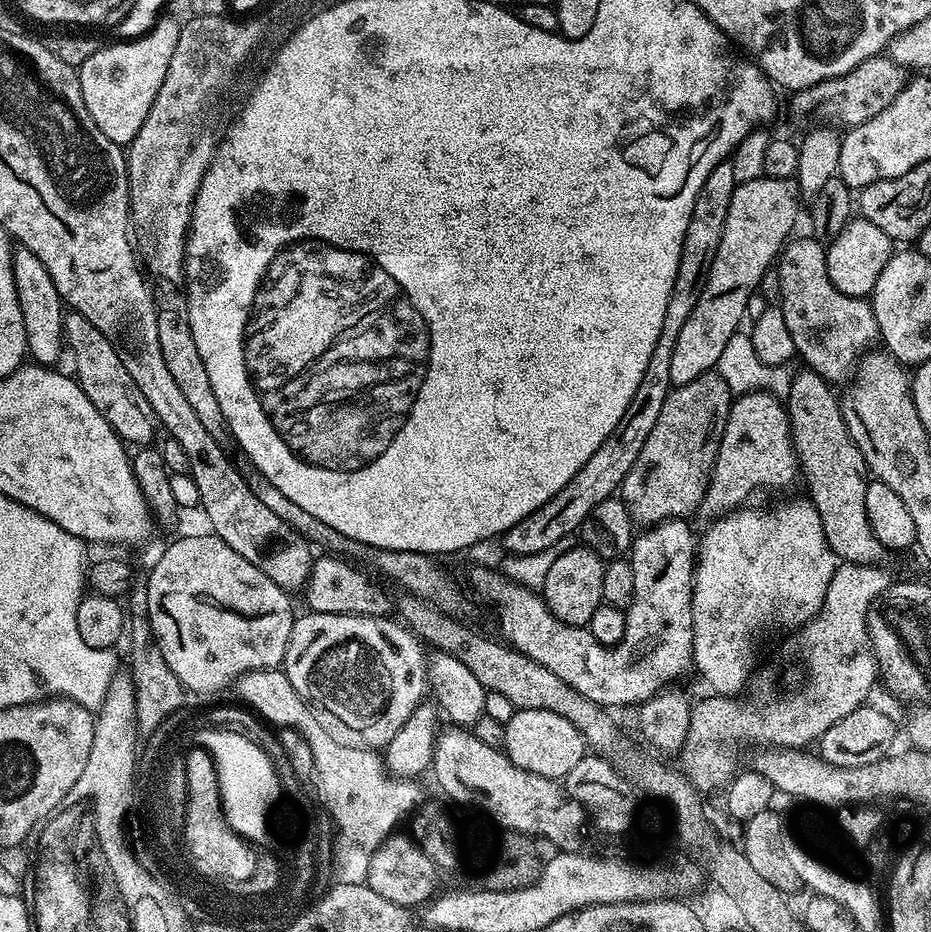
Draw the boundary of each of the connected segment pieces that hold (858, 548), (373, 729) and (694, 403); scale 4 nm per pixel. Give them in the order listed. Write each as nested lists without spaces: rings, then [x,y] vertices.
[[[803,370],[792,380],[792,385],[788,388],[788,400],[786,396],[786,407],[788,410],[788,421],[792,423],[792,436],[796,443],[796,452],[799,465],[802,467],[802,474],[808,478],[808,486],[812,496],[810,496],[810,503],[818,510],[818,518],[822,518],[822,530],[826,534],[826,542],[830,546],[830,550],[835,556],[837,556],[845,564],[875,564],[881,558],[880,552],[882,553],[882,546],[878,542],[878,538],[872,530],[870,530],[870,520],[866,518],[866,490],[868,489],[869,481],[864,480],[865,467],[864,467],[864,456],[858,450],[858,446],[854,442],[854,438],[850,438],[850,430],[846,426],[844,421],[844,415],[840,409],[840,400],[838,396],[835,396],[833,385],[829,384],[828,381],[822,379],[817,372],[811,370]]]
[[[305,611],[304,616],[297,615],[292,621],[292,629],[290,630],[290,642],[286,646],[286,654],[282,670],[290,678],[290,686],[294,686],[294,690],[298,690],[298,694],[303,700],[307,700],[313,708],[319,710],[325,717],[333,716],[330,720],[331,727],[337,733],[343,736],[343,739],[349,744],[359,744],[361,748],[371,748],[373,750],[383,749],[390,742],[390,738],[394,738],[394,734],[398,734],[398,730],[402,730],[402,722],[406,722],[406,718],[410,718],[410,714],[414,714],[414,710],[425,699],[424,690],[429,687],[428,683],[428,662],[429,657],[424,656],[426,653],[425,645],[419,636],[415,636],[412,629],[405,626],[399,619],[383,616],[347,616],[346,614],[326,614],[325,612],[309,612]]]
[[[716,370],[698,374],[694,382],[677,384],[668,393],[666,402],[662,402],[658,422],[654,422],[654,430],[650,430],[646,442],[642,445],[642,451],[638,454],[638,458],[634,458],[634,466],[630,466],[630,474],[626,474],[623,484],[618,489],[629,514],[637,525],[651,526],[662,520],[688,518],[695,508],[701,507],[726,426],[728,406],[733,399],[733,393]]]

